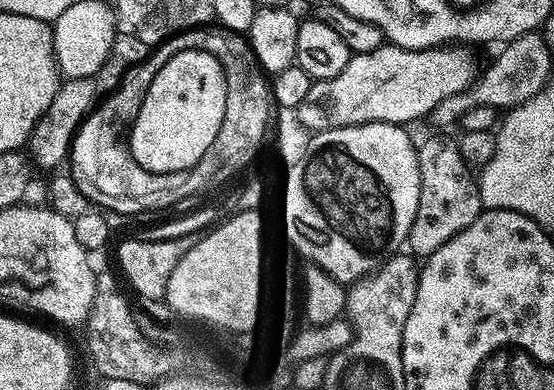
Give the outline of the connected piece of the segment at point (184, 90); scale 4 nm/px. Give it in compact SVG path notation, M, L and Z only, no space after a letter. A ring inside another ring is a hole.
M199 51L177 53L153 77L141 109L130 124L131 155L146 171L190 172L198 168L209 145L213 145L224 117L225 73L217 57Z

